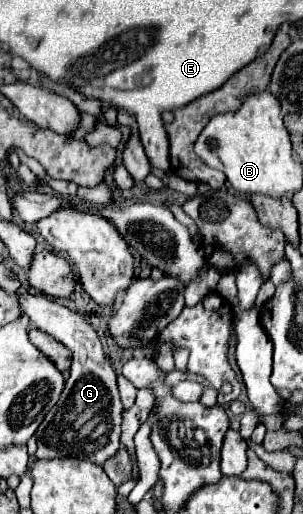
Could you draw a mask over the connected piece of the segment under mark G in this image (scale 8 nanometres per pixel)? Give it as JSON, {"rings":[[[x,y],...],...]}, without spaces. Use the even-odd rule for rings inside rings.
{"rings":[[[21,291],[17,295],[21,311],[31,319],[31,323],[41,329],[43,333],[55,337],[73,353],[73,363],[69,369],[69,377],[65,381],[65,389],[51,409],[43,423],[39,425],[37,437],[37,459],[55,459],[55,457],[75,457],[93,461],[103,465],[105,459],[117,453],[119,449],[119,435],[121,435],[121,397],[117,389],[117,375],[103,353],[101,341],[95,329],[75,311],[63,307],[43,295],[31,295]]]}

